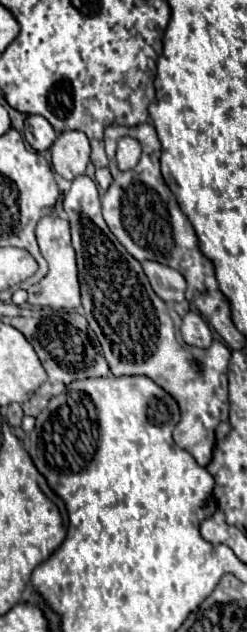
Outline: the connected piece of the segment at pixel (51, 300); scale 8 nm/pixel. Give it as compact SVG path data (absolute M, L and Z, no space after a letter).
M45 216L37 224L37 242L41 248L43 258L49 264L49 272L41 282L33 284L29 288L29 304L39 304L39 306L49 306L53 310L71 310L79 308L79 280L77 280L77 262L75 262L75 250L71 246L71 232L69 232L69 222L59 218L59 216Z

